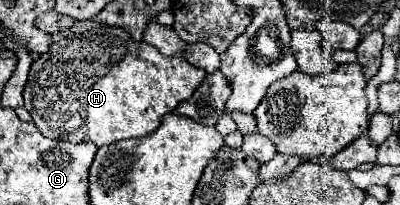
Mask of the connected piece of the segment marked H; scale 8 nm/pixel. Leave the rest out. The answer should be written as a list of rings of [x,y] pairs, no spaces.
[[[88,19],[52,35],[50,49],[34,59],[24,87],[24,107],[44,137],[58,141],[84,139],[92,141],[96,147],[102,147],[122,139],[146,137],[154,133],[162,117],[172,113],[178,103],[190,99],[204,77],[206,71],[190,65],[182,55],[176,55],[174,59],[164,57],[148,43],[134,43],[120,27],[98,27],[92,19]]]

